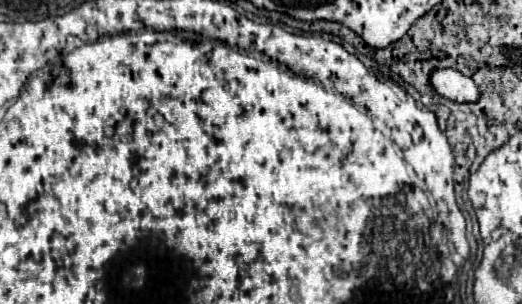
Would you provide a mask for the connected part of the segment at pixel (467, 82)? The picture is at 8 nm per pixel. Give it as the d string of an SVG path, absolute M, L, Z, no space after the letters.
M452 68L432 72L430 82L440 96L444 96L452 102L466 104L466 102L476 102L480 98L480 90L478 90L476 82Z

